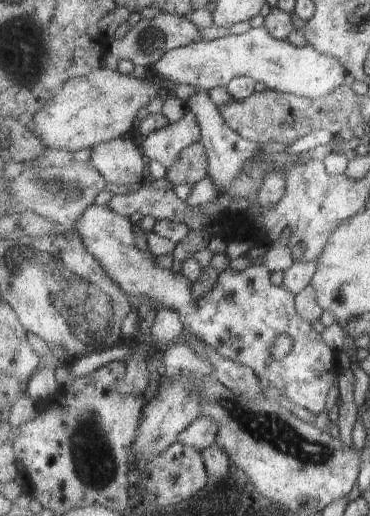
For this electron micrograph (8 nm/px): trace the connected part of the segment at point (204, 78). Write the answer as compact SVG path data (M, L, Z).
M264 25L243 34L234 34L210 41L196 41L167 53L153 67L176 84L193 85L206 90L229 87L237 77L252 77L269 89L323 99L346 83L349 71L334 55L320 53L314 46L298 47L288 38L276 39Z

